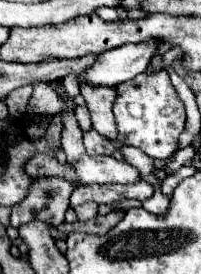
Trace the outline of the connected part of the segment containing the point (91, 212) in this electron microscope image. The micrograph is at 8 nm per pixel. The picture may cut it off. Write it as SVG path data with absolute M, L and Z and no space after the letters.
M84 203L82 207L76 207L78 219L86 221L86 219L94 219L98 215L98 203Z

